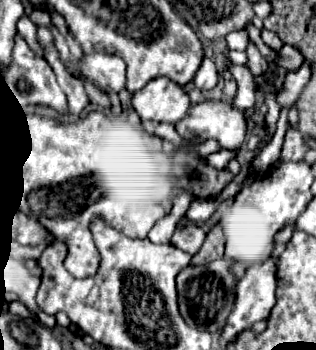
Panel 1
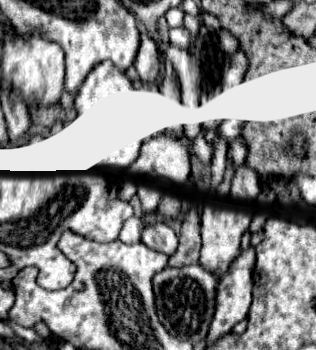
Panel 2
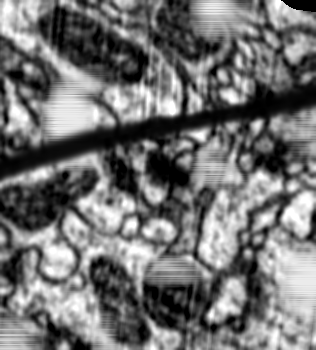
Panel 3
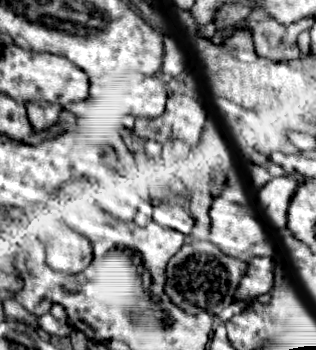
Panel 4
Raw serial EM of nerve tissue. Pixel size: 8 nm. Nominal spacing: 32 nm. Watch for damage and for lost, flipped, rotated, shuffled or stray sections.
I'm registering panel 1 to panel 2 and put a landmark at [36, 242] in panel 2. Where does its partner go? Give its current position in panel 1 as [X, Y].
[66, 214]

